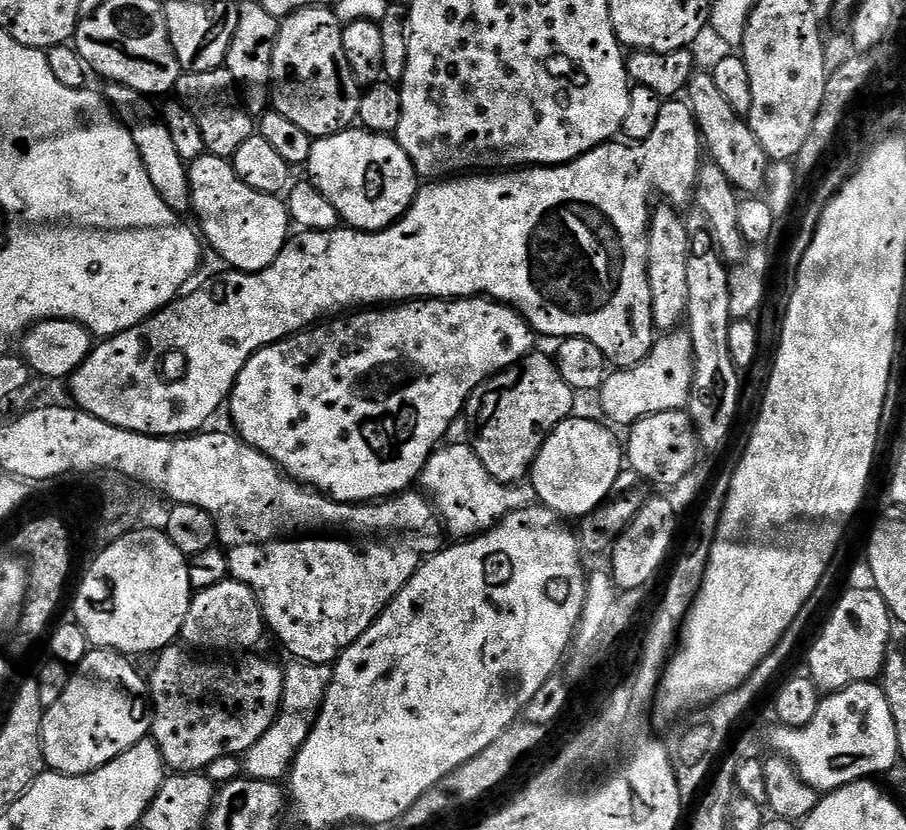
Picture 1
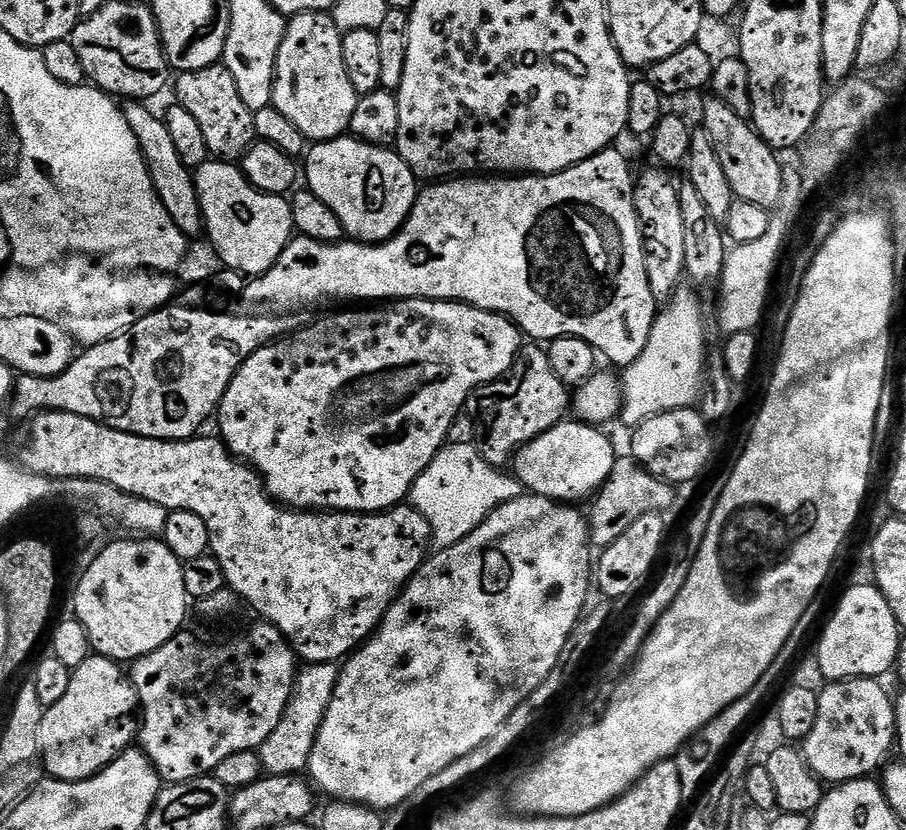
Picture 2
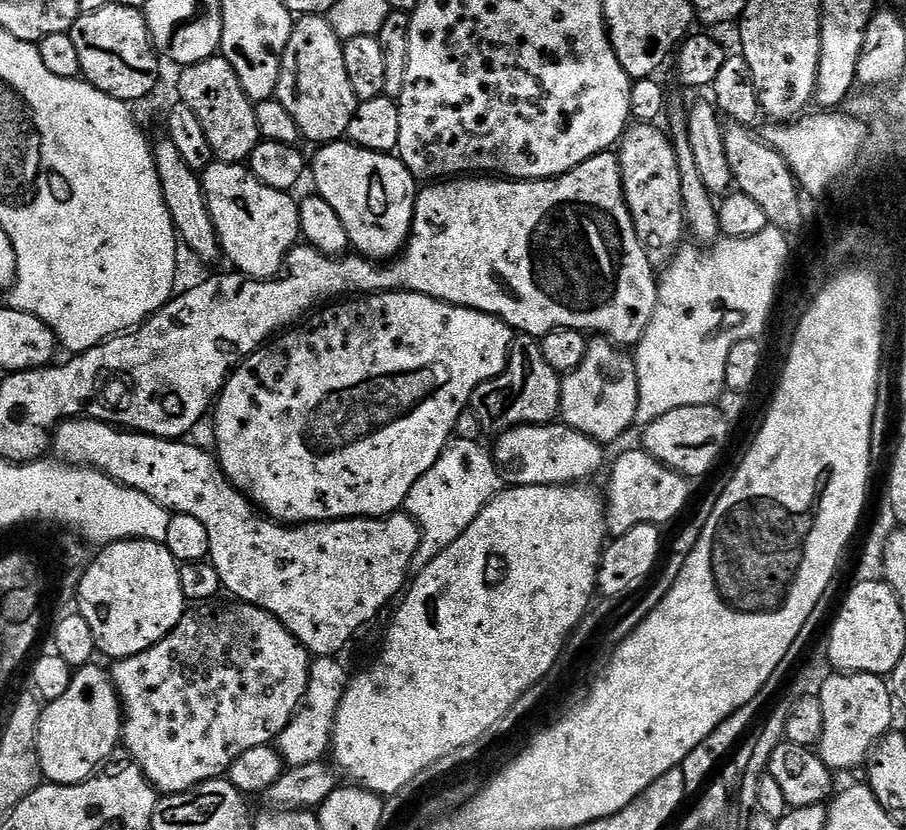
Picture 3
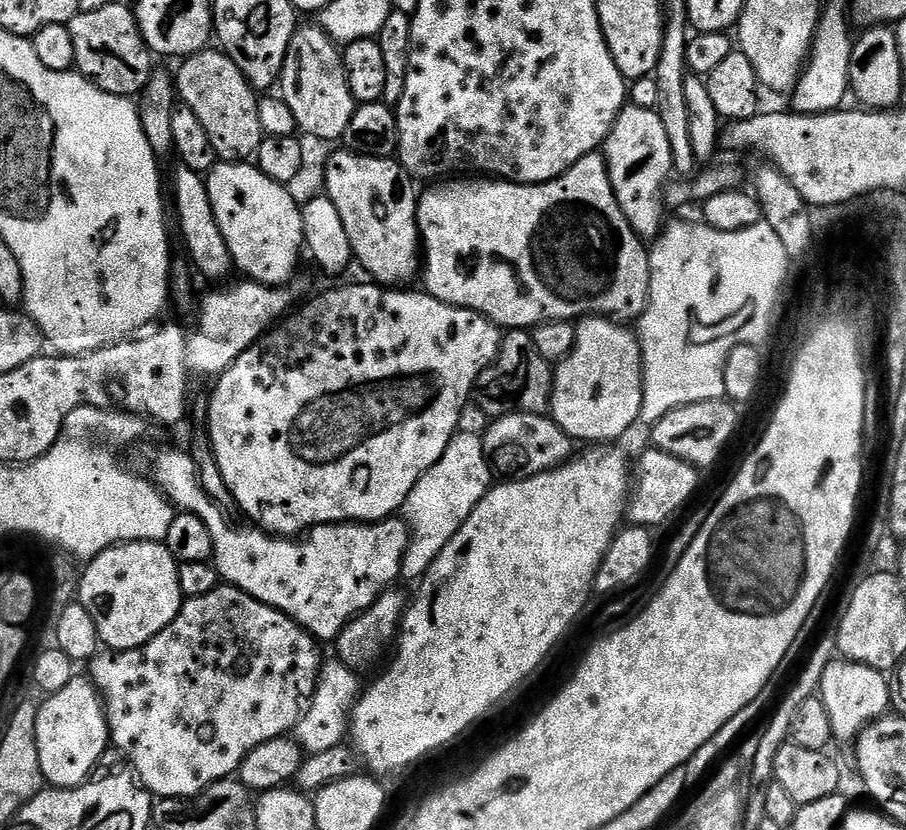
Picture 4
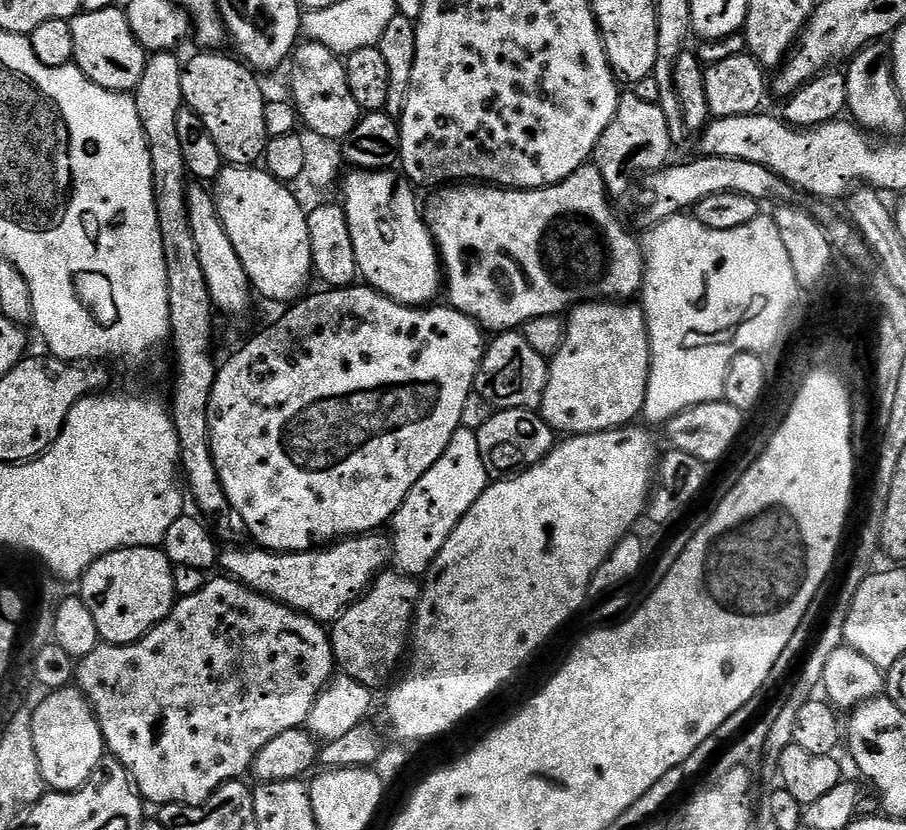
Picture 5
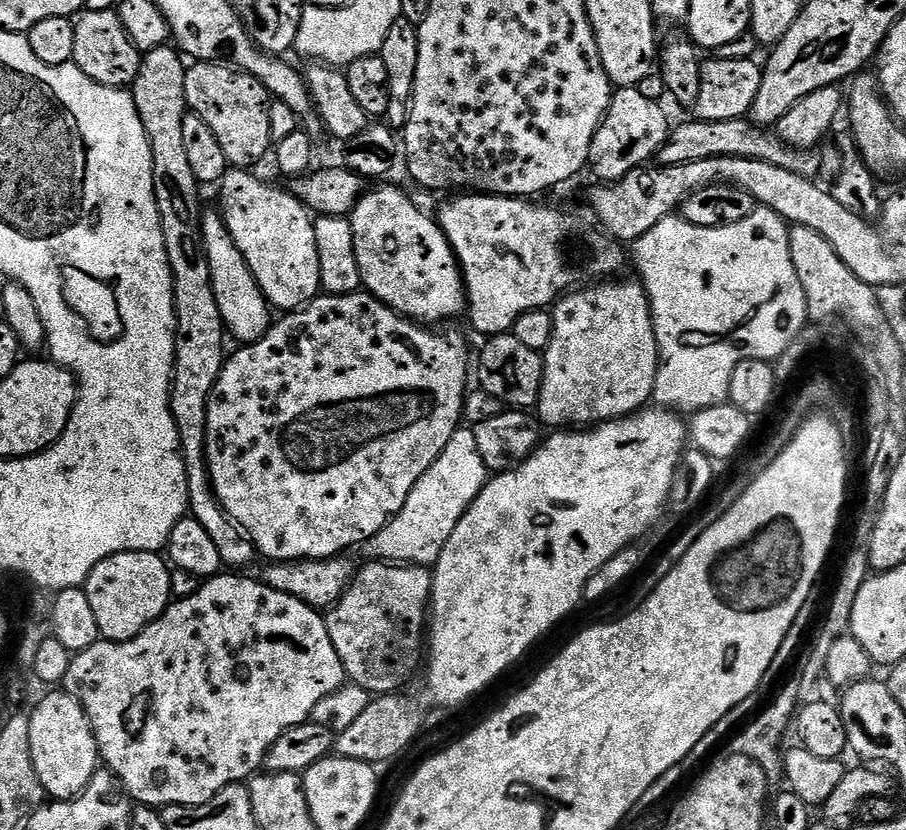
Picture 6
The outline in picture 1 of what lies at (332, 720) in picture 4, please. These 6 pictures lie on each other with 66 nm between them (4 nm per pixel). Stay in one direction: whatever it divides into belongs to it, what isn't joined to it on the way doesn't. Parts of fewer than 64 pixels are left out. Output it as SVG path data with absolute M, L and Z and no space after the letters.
M292 660L289 665L284 668L282 702L270 730L266 730L266 734L262 734L262 738L258 738L258 742L254 742L254 746L243 753L242 772L247 779L280 782L287 777L292 771L296 755L314 730L316 719L332 685L333 665L307 664L305 660Z

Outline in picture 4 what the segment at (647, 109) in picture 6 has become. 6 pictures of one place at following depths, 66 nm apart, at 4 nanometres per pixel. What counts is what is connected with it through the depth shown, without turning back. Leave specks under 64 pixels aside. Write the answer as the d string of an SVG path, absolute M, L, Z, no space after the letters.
M631 102L625 103L610 134L604 139L602 155L608 167L612 189L618 198L618 206L622 214L626 214L626 222L630 222L641 240L655 241L666 227L666 185L669 183L668 175L674 172L670 138L666 138L660 113L654 108L642 110Z

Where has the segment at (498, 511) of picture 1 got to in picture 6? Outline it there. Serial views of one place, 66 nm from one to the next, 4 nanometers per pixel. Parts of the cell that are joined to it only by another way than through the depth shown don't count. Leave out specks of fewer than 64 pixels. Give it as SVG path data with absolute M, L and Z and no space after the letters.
M468 426L457 428L446 450L442 450L440 459L430 466L430 470L426 470L426 474L422 474L414 490L410 490L399 514L393 516L381 532L374 534L374 538L359 545L358 552L368 562L395 562L405 566L435 565L446 542L450 542L450 534L454 534L454 526L458 526L462 514L466 514L489 479L488 467L482 462L482 454L478 454L475 431Z

